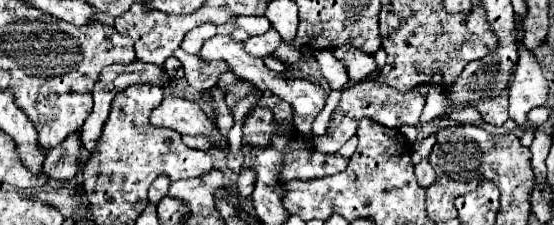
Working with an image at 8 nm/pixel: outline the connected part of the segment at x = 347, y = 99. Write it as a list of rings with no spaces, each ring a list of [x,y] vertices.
[[[364,80],[364,82],[354,82],[340,94],[340,102],[332,114],[328,132],[324,136],[314,138],[314,148],[322,154],[336,154],[348,138],[354,136],[360,118],[372,118],[388,128],[400,128],[400,126],[416,126],[420,120],[424,108],[424,96],[414,88],[410,92],[398,92],[388,86],[380,86],[378,80]]]

